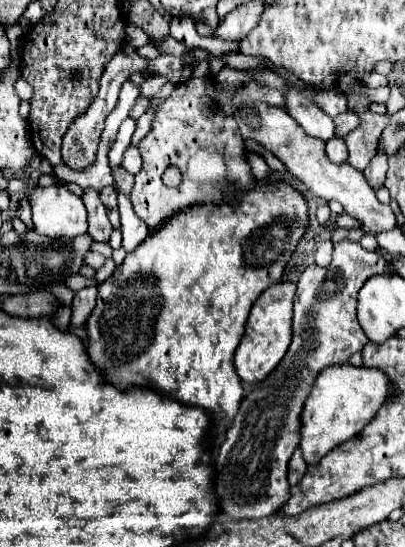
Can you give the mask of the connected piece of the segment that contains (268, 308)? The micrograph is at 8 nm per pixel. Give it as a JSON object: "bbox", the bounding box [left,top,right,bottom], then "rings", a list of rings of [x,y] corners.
{"bbox":[235,281,295,383],"rings":[[[285,281],[285,283],[275,283],[269,289],[265,289],[253,303],[247,325],[245,325],[245,335],[239,347],[235,349],[235,369],[243,381],[255,383],[255,381],[265,379],[283,359],[291,343],[293,295],[295,295],[295,283]]]}

